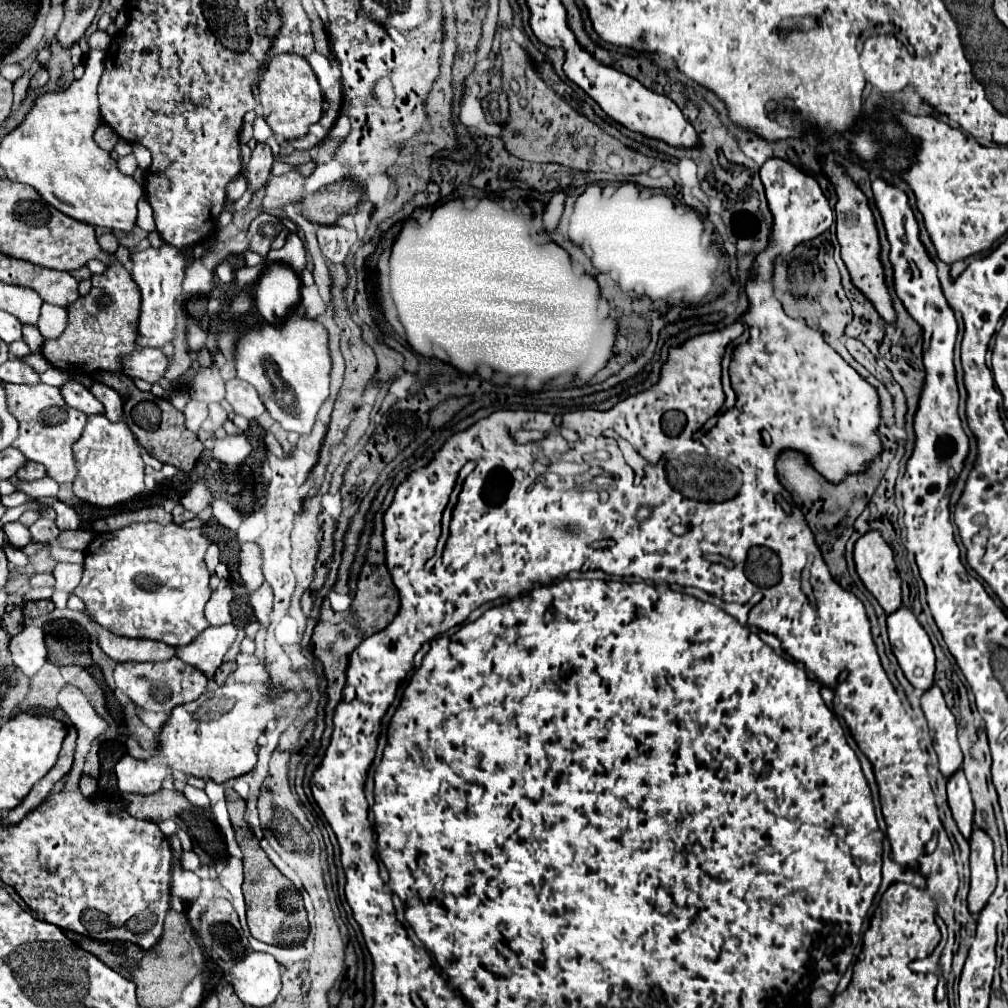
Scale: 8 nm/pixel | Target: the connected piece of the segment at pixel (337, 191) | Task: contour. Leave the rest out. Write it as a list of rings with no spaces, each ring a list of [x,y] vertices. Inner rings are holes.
[[[351,181],[333,183],[333,185],[321,187],[319,191],[307,195],[301,201],[301,213],[311,223],[333,225],[339,215],[343,215],[351,207],[357,207],[361,193],[363,191],[355,187]],[[351,187],[355,189],[355,193],[351,193]]]

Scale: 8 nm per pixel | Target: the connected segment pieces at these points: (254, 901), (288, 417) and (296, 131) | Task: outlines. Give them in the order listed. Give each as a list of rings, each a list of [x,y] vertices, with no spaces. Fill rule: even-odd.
[[[225,789],[225,799],[227,799],[227,809],[231,815],[237,843],[245,855],[243,857],[243,863],[245,863],[243,895],[247,903],[247,925],[251,929],[251,935],[257,941],[271,943],[271,945],[281,945],[281,947],[301,945],[309,935],[309,921],[307,921],[307,911],[301,903],[297,887],[281,875],[281,871],[269,861],[265,851],[259,847],[259,841],[253,837],[253,831],[249,829],[245,821],[245,801],[233,789]]]
[[[291,313],[289,319],[279,327],[265,323],[257,331],[247,331],[237,343],[235,367],[237,367],[237,377],[251,383],[257,389],[271,417],[279,421],[285,431],[297,431],[297,433],[311,431],[321,403],[329,397],[329,371],[331,371],[331,359],[327,351],[327,331],[317,321],[307,321]]]
[[[295,53],[271,57],[265,69],[265,75],[261,79],[259,101],[261,101],[263,119],[267,121],[267,125],[273,129],[275,135],[287,141],[307,135],[309,125],[317,123],[323,113],[323,93],[321,93],[319,81],[311,65],[307,63],[307,59]]]

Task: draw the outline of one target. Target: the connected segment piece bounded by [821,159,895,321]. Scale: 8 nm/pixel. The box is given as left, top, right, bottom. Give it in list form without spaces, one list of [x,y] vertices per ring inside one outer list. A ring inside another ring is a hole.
[[[823,159],[821,161],[825,167],[827,177],[833,181],[835,189],[837,189],[837,205],[835,205],[835,213],[837,213],[837,239],[841,245],[841,257],[851,273],[853,283],[865,293],[867,299],[871,299],[871,303],[875,305],[875,309],[879,311],[879,315],[885,321],[895,321],[895,311],[891,307],[891,299],[883,281],[883,267],[879,261],[879,237],[877,237],[877,227],[875,227],[875,219],[873,213],[867,205],[867,197],[861,193],[861,189],[857,189],[857,185],[851,181],[851,177],[843,171],[843,167],[839,167],[837,163]]]

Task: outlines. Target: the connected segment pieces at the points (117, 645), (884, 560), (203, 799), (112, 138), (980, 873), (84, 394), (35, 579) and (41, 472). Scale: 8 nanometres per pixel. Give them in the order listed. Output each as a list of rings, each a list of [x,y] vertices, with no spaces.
[[[87,615],[95,631],[99,635],[99,647],[113,659],[113,661],[165,661],[175,655],[175,649],[161,641],[151,639],[125,639],[109,633],[105,627],[95,623],[91,615]]]
[[[867,531],[855,543],[855,565],[865,587],[875,595],[885,613],[901,607],[901,579],[895,567],[893,549],[879,531]]]
[[[186,785],[183,793],[195,807],[205,810],[210,809],[211,803],[204,790]]]
[[[101,125],[101,127],[99,127],[99,131],[95,133],[95,141],[97,141],[97,145],[99,145],[101,149],[105,149],[107,153],[111,153],[111,151],[115,149],[115,145],[117,145],[119,137],[117,137],[117,133],[115,133],[111,127]]]
[[[975,829],[969,839],[971,845],[971,891],[969,891],[969,911],[979,913],[991,893],[995,891],[997,875],[993,861],[993,841],[991,837]]]
[[[67,381],[65,385],[61,385],[61,395],[69,407],[79,409],[87,415],[103,411],[103,405],[91,395],[91,391],[77,381]]]
[[[33,573],[29,575],[29,587],[53,587],[55,577],[51,573]]]
[[[33,461],[25,463],[25,465],[19,467],[19,471],[17,471],[17,477],[19,477],[19,479],[27,479],[27,481],[41,479],[41,477],[45,477],[45,475],[47,475],[45,467],[41,467],[39,463],[33,463]]]

